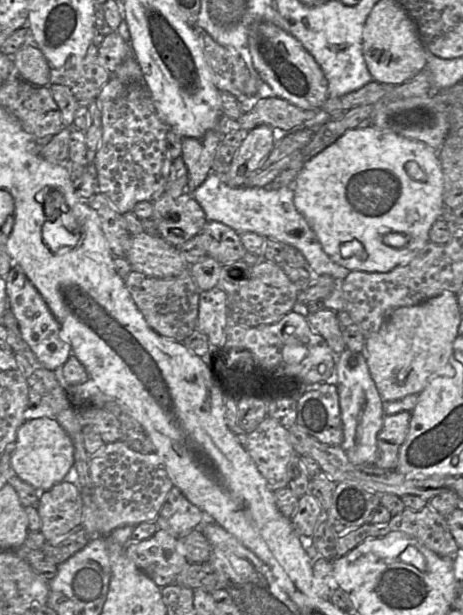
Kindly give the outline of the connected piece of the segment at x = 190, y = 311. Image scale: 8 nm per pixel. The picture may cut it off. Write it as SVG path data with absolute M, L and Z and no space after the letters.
M132 270L124 284L148 326L160 336L183 342L196 329L201 291L189 270L171 278L151 277Z

